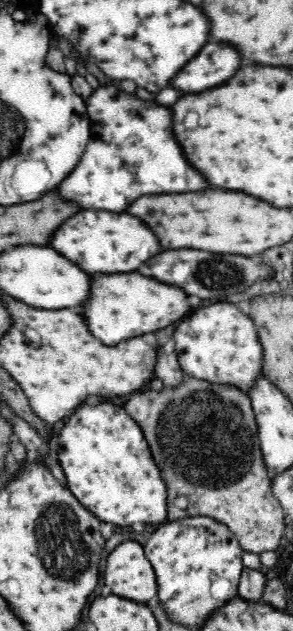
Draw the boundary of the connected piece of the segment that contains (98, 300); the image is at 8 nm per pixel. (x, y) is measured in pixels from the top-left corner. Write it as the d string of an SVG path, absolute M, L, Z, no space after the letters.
M124 273L124 275L102 275L94 279L92 285L92 303L86 307L86 319L90 331L106 345L118 345L128 341L130 337L140 337L146 333L156 333L166 329L192 311L188 303L188 295L174 287L166 285L138 273Z

